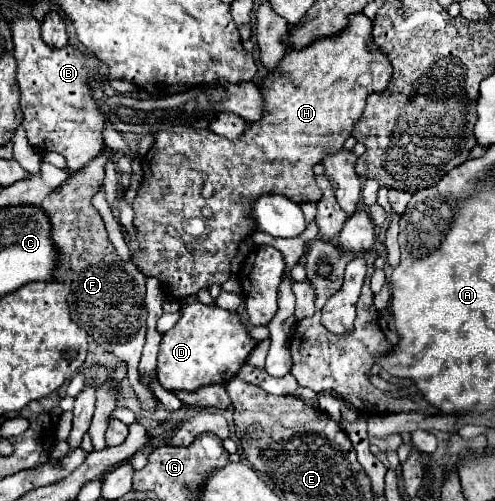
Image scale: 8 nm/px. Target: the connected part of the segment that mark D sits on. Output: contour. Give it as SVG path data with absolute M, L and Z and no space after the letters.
M189 296L181 300L181 318L179 322L163 334L157 358L157 378L159 384L169 390L197 390L205 384L225 384L229 382L239 368L247 362L247 356L257 346L249 338L249 330L239 312L223 310L219 306L207 306Z

